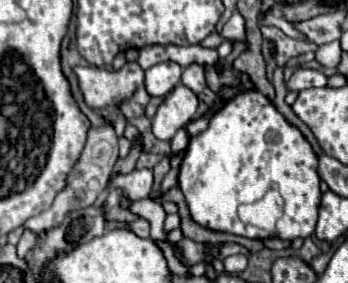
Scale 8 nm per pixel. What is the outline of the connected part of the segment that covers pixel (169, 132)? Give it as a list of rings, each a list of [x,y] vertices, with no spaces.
[[[178,84],[168,98],[162,100],[152,120],[152,132],[158,140],[172,140],[174,134],[184,128],[198,110],[198,98],[188,86]]]

